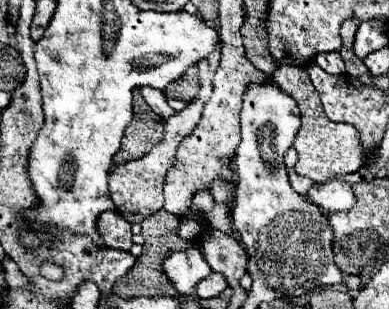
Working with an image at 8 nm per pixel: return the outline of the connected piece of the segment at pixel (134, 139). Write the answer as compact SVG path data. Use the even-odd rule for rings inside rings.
M139 89L133 91L133 113L135 113L135 117L125 129L125 135L121 139L121 149L115 153L115 163L127 163L133 159L141 159L163 139L163 119L149 109L145 99L139 95Z

